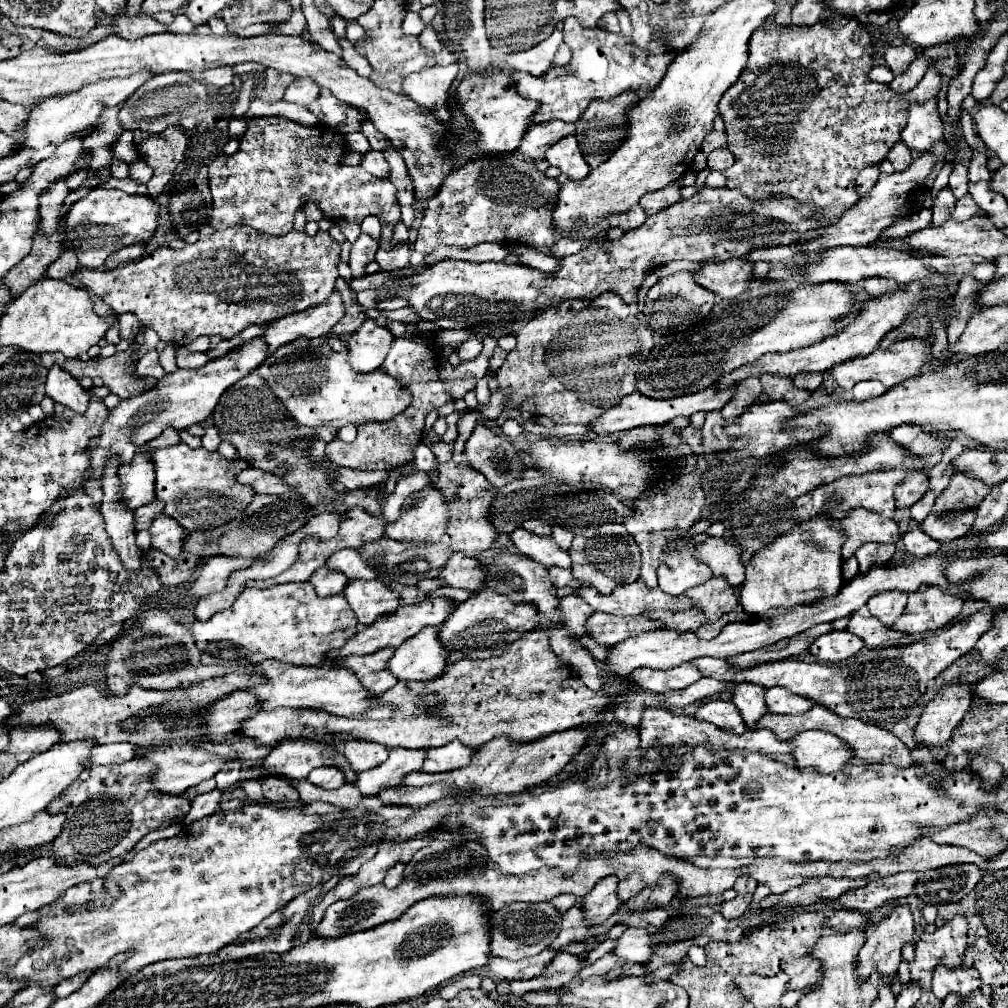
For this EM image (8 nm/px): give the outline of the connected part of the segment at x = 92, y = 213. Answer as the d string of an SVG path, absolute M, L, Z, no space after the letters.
M93 189L77 201L67 213L65 249L73 249L79 265L87 269L101 269L105 259L129 245L145 245L157 231L159 205L147 195L127 195L117 189Z

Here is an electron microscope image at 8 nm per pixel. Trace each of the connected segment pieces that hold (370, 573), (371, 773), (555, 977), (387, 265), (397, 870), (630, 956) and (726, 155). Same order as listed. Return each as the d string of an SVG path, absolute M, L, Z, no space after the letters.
M343 549L335 555L331 555L327 565L331 569L337 569L337 571L345 573L349 579L375 579L377 577L377 573L371 569L371 565L367 565L359 557L357 549Z
M391 749L389 759L379 767L359 773L355 785L363 791L363 795L377 795L381 787L401 785L405 775L421 771L425 757L425 749Z
M559 953L555 961L545 969L543 975L533 977L529 981L511 981L511 993L517 997L523 997L529 991L547 991L547 989L559 989L567 985L579 969L585 967L585 961L571 953Z
M381 241L375 261L379 263L381 271L397 271L409 265L409 255L411 255L411 243L397 245L391 241Z
M397 863L395 867L391 867L389 871L387 871L387 875L385 875L385 881L383 881L383 885L387 885L389 889L393 889L395 885L399 885L399 881L403 881L403 877L405 877L405 865L403 863Z
M631 927L623 933L621 939L617 939L617 947L615 947L613 955L623 957L629 963L633 963L633 961L647 963L653 955L653 939L647 933L647 929Z
M715 149L713 153L707 155L707 167L713 171L725 171L727 167L733 165L733 153L729 149Z

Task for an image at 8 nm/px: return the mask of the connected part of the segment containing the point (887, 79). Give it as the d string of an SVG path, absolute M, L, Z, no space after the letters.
M881 65L881 67L873 67L871 73L869 73L869 79L879 81L879 83L887 83L887 85L893 81L893 77L895 77L893 71L887 69L887 67L883 67L883 65Z

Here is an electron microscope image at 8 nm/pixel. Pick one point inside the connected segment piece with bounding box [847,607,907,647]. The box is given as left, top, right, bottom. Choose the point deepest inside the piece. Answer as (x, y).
(863, 624)

